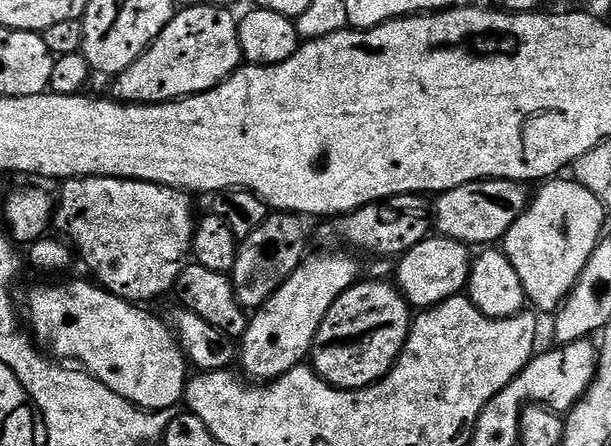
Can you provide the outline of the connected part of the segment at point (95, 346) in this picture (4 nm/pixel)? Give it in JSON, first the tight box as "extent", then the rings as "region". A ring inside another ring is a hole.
{"extent":[27,281,189,411],"region":[[[71,281],[68,285],[47,285],[44,289],[35,289],[31,293],[31,298],[27,301],[27,313],[31,316],[30,336],[33,338],[34,344],[38,346],[44,354],[54,355],[56,358],[62,359],[67,363],[74,363],[76,366],[82,367],[91,376],[96,377],[101,383],[105,383],[105,387],[109,387],[109,391],[113,391],[117,395],[121,395],[129,404],[135,405],[139,409],[148,411],[171,411],[174,410],[175,404],[183,401],[183,392],[187,390],[187,382],[189,380],[189,362],[183,355],[183,349],[179,346],[174,332],[166,320],[163,321],[159,317],[154,317],[151,313],[146,313],[146,308],[140,307],[138,304],[130,301],[123,301],[117,295],[113,295],[108,289],[100,287],[98,284],[87,281]]]}

